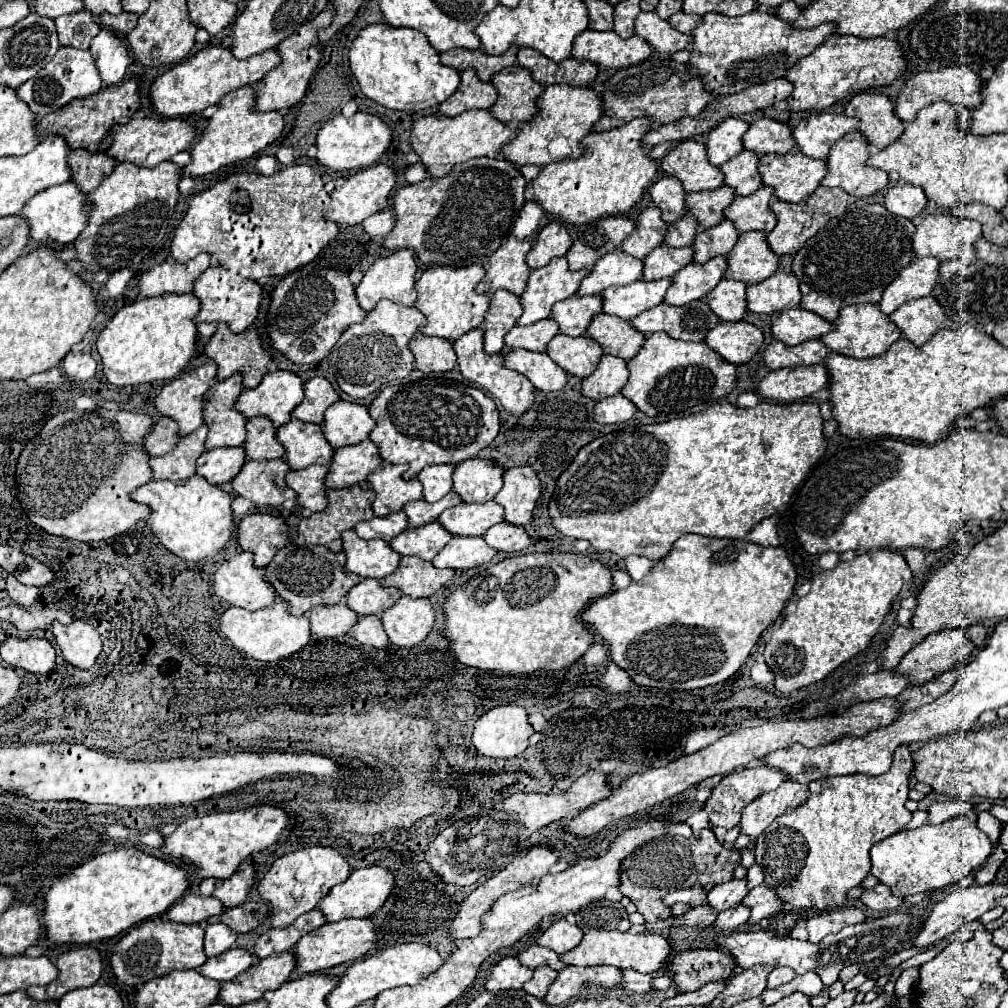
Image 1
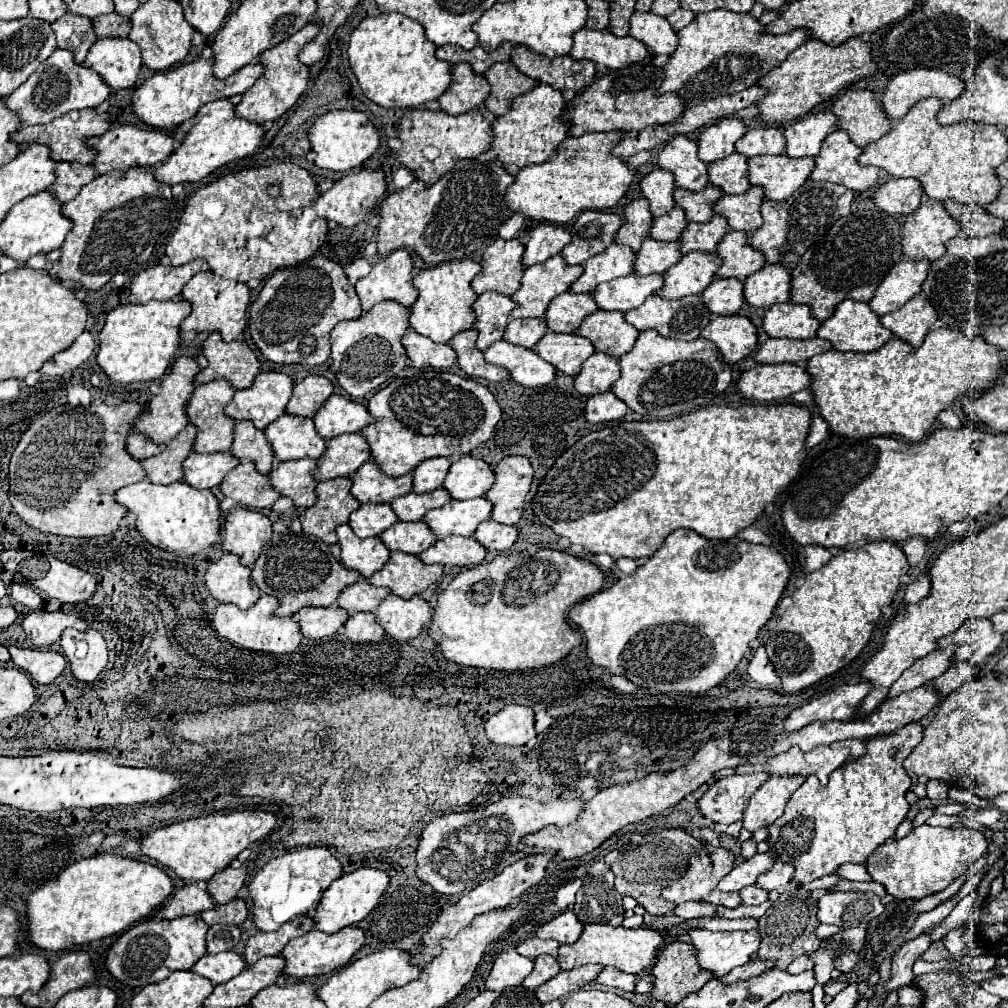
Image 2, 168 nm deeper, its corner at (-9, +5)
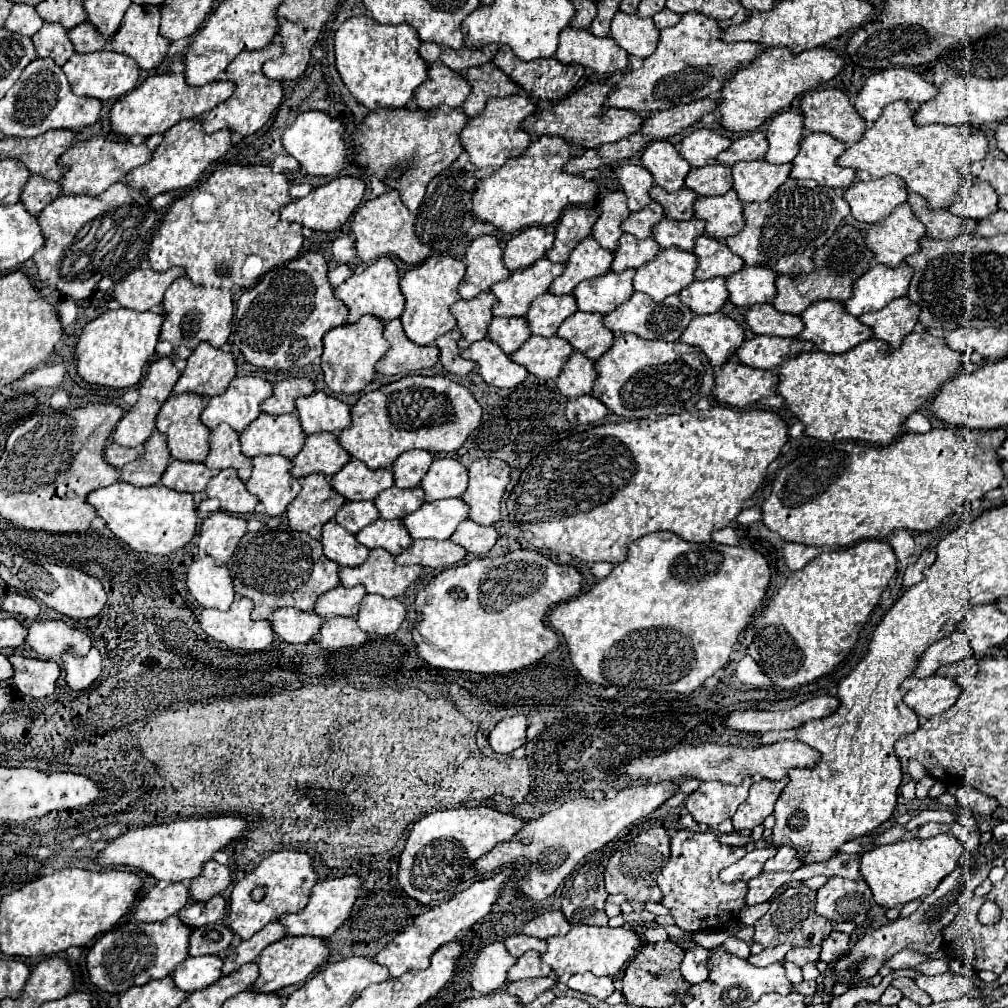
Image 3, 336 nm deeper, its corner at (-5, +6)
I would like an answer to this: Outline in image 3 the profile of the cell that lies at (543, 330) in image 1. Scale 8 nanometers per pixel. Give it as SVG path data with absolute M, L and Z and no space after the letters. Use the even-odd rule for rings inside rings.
M492 318L488 338L492 338L508 356L514 354L530 336L526 318Z

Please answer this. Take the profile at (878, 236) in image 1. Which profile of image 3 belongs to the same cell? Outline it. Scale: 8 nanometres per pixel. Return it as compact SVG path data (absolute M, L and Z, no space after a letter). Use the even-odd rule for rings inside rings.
M840 226L826 244L814 254L814 272L802 276L778 276L776 278L776 296L772 300L778 312L786 314L802 314L806 306L816 300L838 300L844 302L852 294L852 284L872 266L878 262L874 260L872 252L864 244L864 232L854 226Z

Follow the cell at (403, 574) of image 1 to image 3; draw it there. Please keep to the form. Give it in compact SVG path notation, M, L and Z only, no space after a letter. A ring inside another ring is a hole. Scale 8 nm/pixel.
M374 548L362 566L340 568L338 578L346 588L364 586L368 594L398 598L420 576L420 572L422 566L398 566L392 554Z

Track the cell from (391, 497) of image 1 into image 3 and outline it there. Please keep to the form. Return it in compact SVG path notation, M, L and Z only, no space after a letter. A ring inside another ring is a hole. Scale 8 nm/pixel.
M350 460L340 472L330 478L330 486L346 500L374 500L382 490L394 486L392 470L370 470L358 460Z

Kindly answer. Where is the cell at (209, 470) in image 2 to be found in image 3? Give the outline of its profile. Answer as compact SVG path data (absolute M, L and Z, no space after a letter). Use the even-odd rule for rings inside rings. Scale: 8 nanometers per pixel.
M172 460L161 478L161 483L178 492L202 492L206 490L212 476L216 476L216 470L208 470L202 462L180 462Z

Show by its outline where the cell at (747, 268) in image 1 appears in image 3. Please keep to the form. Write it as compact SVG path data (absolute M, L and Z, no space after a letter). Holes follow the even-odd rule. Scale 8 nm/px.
M698 236L694 242L694 256L698 256L698 266L694 270L696 280L708 280L708 278L728 278L730 274L738 272L744 262L736 254L730 254L728 246L720 240Z

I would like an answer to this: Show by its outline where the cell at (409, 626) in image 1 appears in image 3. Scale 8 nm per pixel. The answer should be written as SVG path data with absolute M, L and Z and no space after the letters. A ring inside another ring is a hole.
M368 594L362 600L360 612L358 612L358 626L368 632L368 634L380 634L380 636L388 636L394 634L402 620L406 618L406 608L402 602L388 600L384 596L376 596L376 594Z

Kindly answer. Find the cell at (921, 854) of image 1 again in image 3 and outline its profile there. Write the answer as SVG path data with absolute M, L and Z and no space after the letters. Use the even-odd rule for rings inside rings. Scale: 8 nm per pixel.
M938 834L926 840L916 838L906 842L894 842L866 852L860 860L860 874L868 882L876 904L884 908L894 908L898 904L908 904L916 898L932 894L936 886L958 866L964 852L966 850L962 842L958 842L958 838L950 834Z

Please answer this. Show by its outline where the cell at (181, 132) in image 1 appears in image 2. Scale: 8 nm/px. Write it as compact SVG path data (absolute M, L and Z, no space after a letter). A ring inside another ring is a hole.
M118 125L106 131L102 137L94 137L88 141L92 147L98 149L98 157L94 161L100 175L110 173L114 169L128 169L128 167L150 167L166 161L174 151L174 135L162 129L146 129L140 125Z

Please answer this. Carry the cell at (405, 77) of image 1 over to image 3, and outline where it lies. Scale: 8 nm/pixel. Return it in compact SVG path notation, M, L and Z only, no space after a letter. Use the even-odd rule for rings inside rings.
M352 16L348 18L334 34L334 54L336 54L336 70L348 88L348 92L368 110L376 108L404 108L408 100L412 100L414 90L426 80L428 64L418 56L418 34L410 24L378 24L368 16Z

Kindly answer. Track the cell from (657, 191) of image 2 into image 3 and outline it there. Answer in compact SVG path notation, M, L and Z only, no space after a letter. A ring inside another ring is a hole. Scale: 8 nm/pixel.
M624 164L624 166L618 166L614 174L618 178L618 184L626 192L626 202L632 212L646 208L652 202L652 198L648 196L648 190L654 184L654 178L650 178L650 172L646 168Z

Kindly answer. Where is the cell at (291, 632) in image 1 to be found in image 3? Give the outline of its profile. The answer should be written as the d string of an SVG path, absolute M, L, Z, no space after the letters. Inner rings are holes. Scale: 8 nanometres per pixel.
M240 596L226 612L202 610L200 626L208 636L224 642L228 648L264 650L274 640L274 632L270 630L268 620L254 622L250 610L252 602Z

